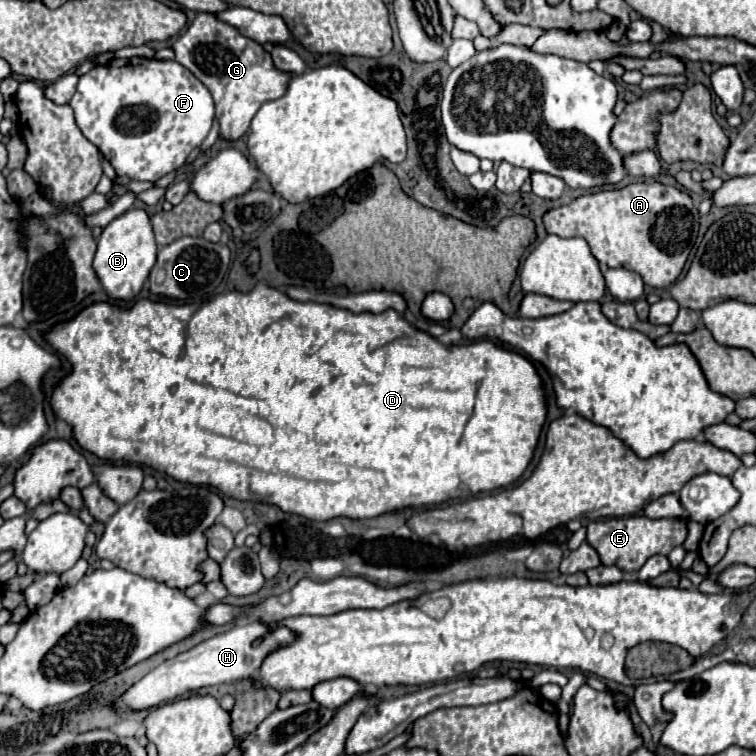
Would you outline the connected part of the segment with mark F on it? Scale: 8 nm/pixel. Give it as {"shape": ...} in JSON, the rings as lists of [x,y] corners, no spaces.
{"shape":[[[131,58],[121,64],[109,62],[103,66],[95,66],[79,78],[77,92],[71,98],[69,106],[75,112],[75,120],[83,136],[99,148],[99,152],[111,162],[119,176],[151,182],[163,178],[171,170],[181,168],[191,150],[201,146],[215,118],[213,98],[209,90],[177,60],[157,58]]]}

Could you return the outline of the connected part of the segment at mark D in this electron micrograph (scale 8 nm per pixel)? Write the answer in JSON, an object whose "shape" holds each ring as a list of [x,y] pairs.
{"shape":[[[259,282],[251,292],[227,292],[227,294],[217,294],[213,300],[205,302],[189,320],[189,304],[169,304],[169,302],[155,302],[155,300],[147,300],[147,298],[141,298],[137,300],[135,304],[131,304],[129,308],[121,308],[117,304],[111,304],[111,302],[93,302],[91,306],[83,308],[75,318],[71,320],[65,320],[65,322],[57,322],[51,330],[43,332],[43,338],[47,344],[51,344],[69,364],[71,364],[71,370],[55,384],[53,388],[53,394],[51,394],[51,408],[55,412],[57,418],[65,420],[71,428],[73,428],[73,438],[77,440],[77,444],[89,452],[93,452],[95,456],[103,458],[103,460],[115,460],[115,462],[129,462],[129,464],[143,464],[143,466],[149,466],[157,472],[163,472],[179,482],[191,482],[191,484],[197,484],[197,486],[213,486],[217,488],[219,492],[223,492],[225,496],[229,498],[237,498],[237,500],[245,500],[245,502],[263,502],[263,504],[273,504],[273,506],[279,506],[283,512],[291,512],[291,514],[297,514],[297,516],[305,516],[309,520],[333,520],[333,518],[339,518],[339,516],[345,516],[345,518],[351,518],[351,520],[363,520],[363,518],[375,518],[375,516],[381,516],[385,512],[399,512],[399,510],[405,510],[405,508],[421,508],[421,506],[437,506],[437,504],[443,504],[447,500],[455,500],[455,498],[469,498],[469,496],[477,496],[481,492],[491,492],[491,490],[497,490],[497,488],[505,488],[513,482],[517,482],[523,472],[527,470],[529,462],[533,460],[533,454],[535,454],[535,448],[537,448],[537,442],[539,442],[539,436],[541,436],[541,430],[543,430],[543,424],[545,424],[545,416],[547,416],[547,400],[545,400],[545,384],[535,368],[535,364],[521,356],[519,352],[513,352],[513,350],[505,350],[497,344],[493,344],[491,340],[475,340],[473,344],[459,344],[459,346],[445,346],[445,344],[439,344],[431,334],[423,332],[423,330],[417,330],[411,322],[407,322],[397,310],[389,308],[381,314],[373,314],[373,312],[361,312],[361,314],[355,314],[351,310],[345,310],[345,308],[337,308],[337,306],[331,306],[331,304],[319,304],[319,302],[299,302],[299,300],[293,300],[287,296],[287,292],[283,290],[277,290],[273,286],[267,286],[265,282]]]}

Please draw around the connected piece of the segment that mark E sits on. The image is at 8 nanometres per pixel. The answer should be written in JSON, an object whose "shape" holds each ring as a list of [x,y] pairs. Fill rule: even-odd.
{"shape":[[[623,516],[623,518],[605,518],[589,522],[587,526],[587,542],[599,552],[603,566],[617,566],[623,572],[639,572],[641,566],[647,562],[647,558],[655,554],[669,554],[675,546],[681,546],[687,540],[689,534],[689,518],[663,518],[663,520],[651,520],[647,516]]]}

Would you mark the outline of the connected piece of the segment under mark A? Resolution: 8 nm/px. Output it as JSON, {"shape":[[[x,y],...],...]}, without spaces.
{"shape":[[[653,180],[653,182],[633,182],[623,188],[601,190],[601,192],[579,196],[571,204],[545,212],[543,224],[549,234],[557,234],[561,238],[571,238],[571,236],[585,238],[587,244],[591,246],[591,254],[601,264],[607,264],[611,268],[619,268],[619,266],[631,268],[633,272],[641,274],[645,284],[655,286],[655,288],[665,288],[665,286],[671,286],[679,278],[689,258],[691,246],[699,230],[699,212],[687,192]]]}

